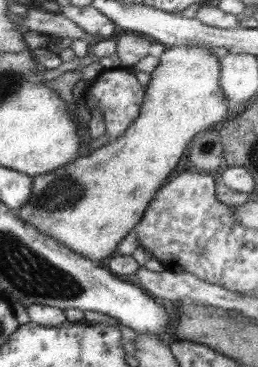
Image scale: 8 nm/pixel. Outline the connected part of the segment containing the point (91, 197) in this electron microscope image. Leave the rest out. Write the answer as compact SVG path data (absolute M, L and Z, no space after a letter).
M185 45L165 48L158 66L150 73L151 82L146 86L145 95L137 119L116 139L85 156L75 158L67 165L48 174L33 176L32 197L21 209L17 210L25 223L45 235L53 236L78 254L87 259L100 261L119 252L120 242L139 225L140 219L147 213L152 198L167 181L165 177L177 167L183 151L197 133L217 126L225 121L228 111L221 86L219 86L221 64L212 54L211 47L204 45Z

